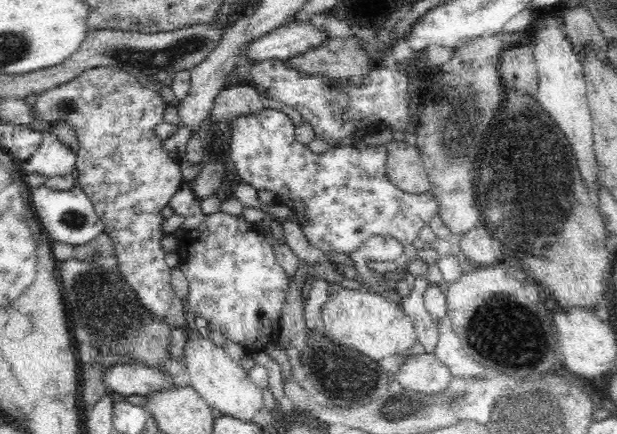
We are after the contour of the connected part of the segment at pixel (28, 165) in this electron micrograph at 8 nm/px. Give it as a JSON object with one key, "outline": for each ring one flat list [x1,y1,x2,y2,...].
{"outline":[[52,131,43,132,43,137,41,147,21,162,25,175,35,172,49,177,76,173,77,155,74,151,60,142]]}

